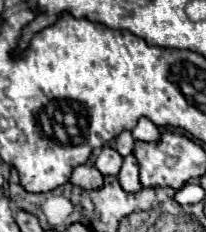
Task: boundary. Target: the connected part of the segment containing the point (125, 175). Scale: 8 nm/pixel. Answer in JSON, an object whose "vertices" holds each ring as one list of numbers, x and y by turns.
{"vertices":[[126,155,122,169,118,171,118,183,124,187,124,191,140,191,140,181,138,181,138,167,136,167,136,157]]}

